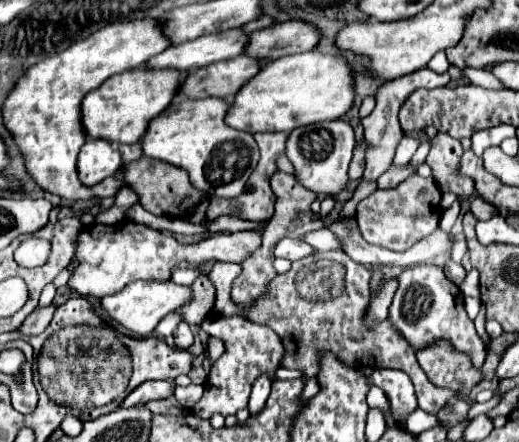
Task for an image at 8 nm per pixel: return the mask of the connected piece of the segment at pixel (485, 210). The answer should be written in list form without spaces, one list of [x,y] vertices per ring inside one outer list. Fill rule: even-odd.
[[[475,198],[470,204],[470,210],[474,216],[481,221],[491,219],[495,215],[498,215],[498,209],[489,203],[486,203],[481,198]]]

